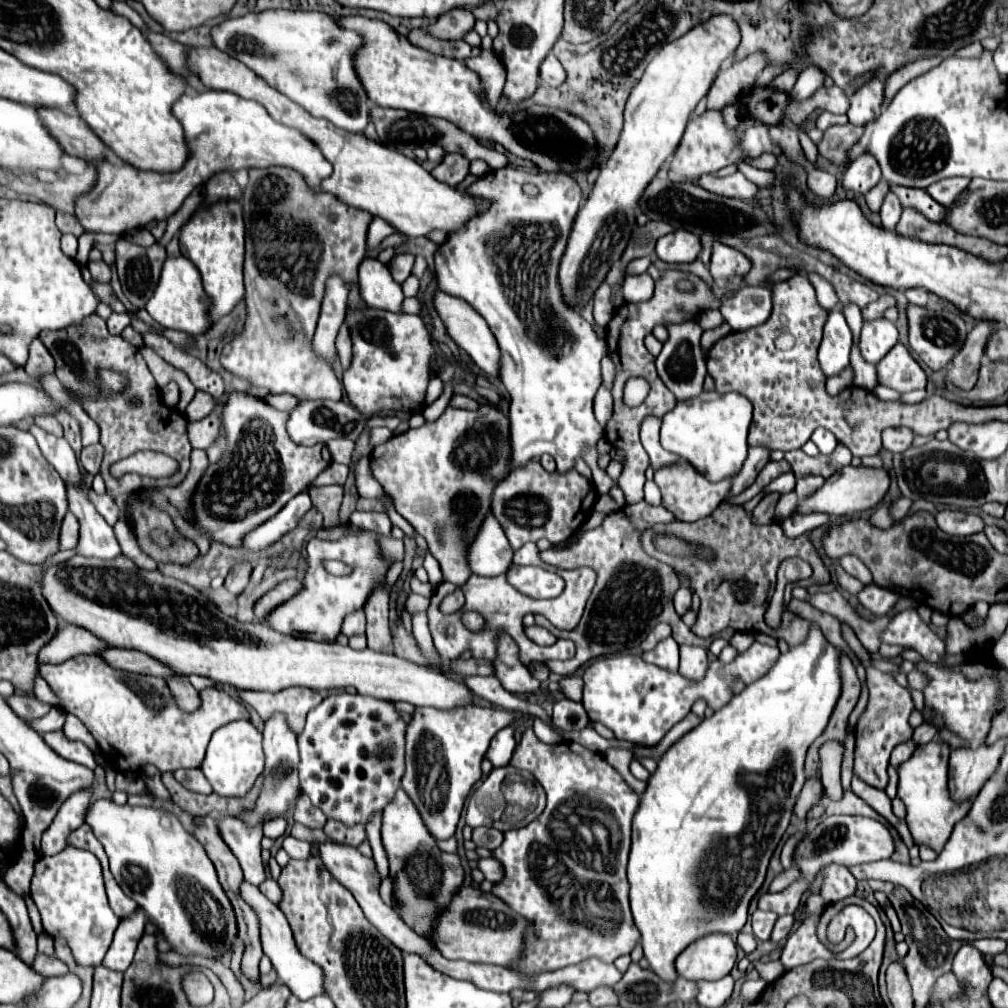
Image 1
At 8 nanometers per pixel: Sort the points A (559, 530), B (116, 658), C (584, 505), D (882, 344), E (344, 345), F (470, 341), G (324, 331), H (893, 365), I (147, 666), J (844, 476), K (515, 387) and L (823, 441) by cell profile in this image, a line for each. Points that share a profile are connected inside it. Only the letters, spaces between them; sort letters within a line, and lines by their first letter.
A C
B I
D
E
F
G
H
J
K
L

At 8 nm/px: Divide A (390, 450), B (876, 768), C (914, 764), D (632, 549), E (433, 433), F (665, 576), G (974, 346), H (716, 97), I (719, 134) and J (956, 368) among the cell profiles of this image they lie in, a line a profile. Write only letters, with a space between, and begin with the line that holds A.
A E
B
C
D F
G J
H
I

